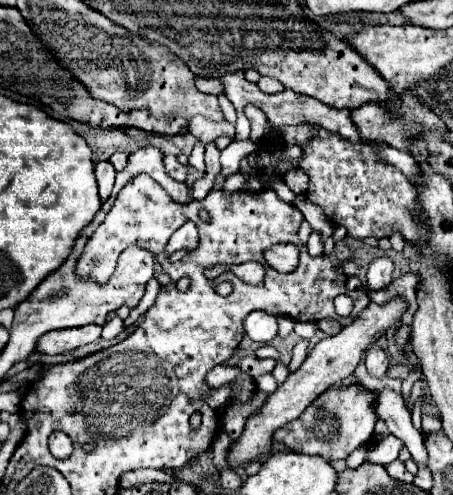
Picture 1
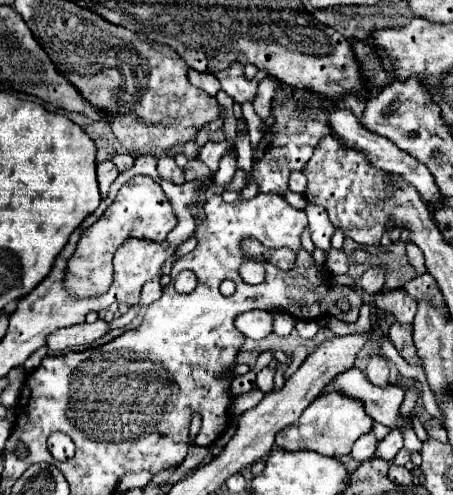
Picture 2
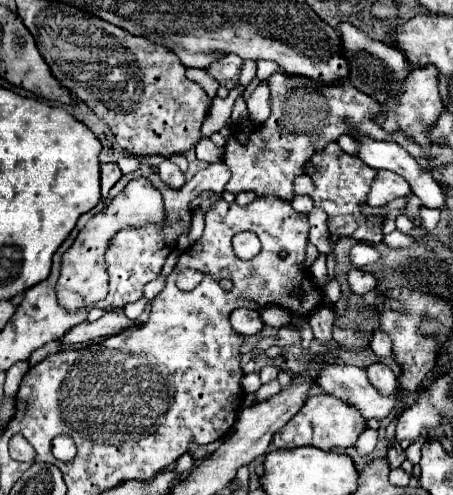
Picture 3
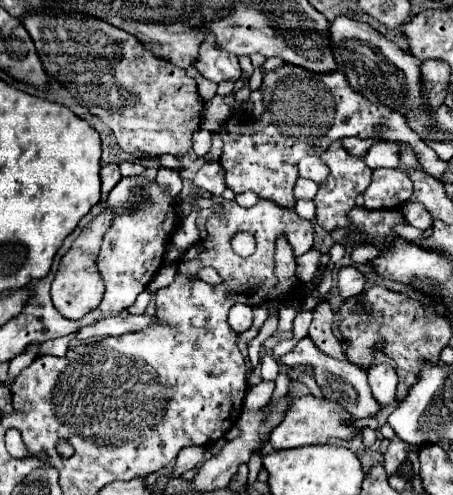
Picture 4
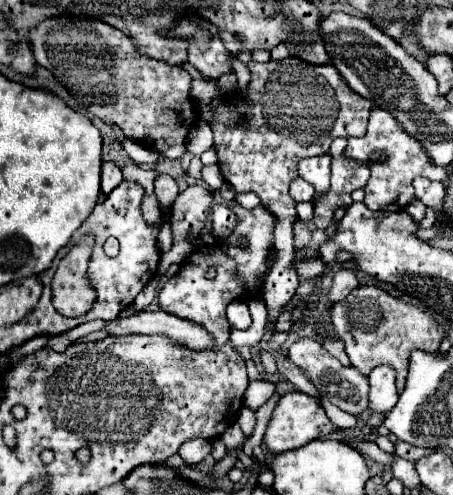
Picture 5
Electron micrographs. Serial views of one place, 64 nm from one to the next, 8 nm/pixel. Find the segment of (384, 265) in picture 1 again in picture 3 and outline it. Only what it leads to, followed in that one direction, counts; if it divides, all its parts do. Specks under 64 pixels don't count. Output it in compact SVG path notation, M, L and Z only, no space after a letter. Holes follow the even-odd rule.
M352 268L352 270L348 272L346 282L348 282L350 292L352 292L352 294L358 294L358 296L374 290L374 286L376 286L376 278L374 278L372 274L364 274L362 270L356 270L356 268Z

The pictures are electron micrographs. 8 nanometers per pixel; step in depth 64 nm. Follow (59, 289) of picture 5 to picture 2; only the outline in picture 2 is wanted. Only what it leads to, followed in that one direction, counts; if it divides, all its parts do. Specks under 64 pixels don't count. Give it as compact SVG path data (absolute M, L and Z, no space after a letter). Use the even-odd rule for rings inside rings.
M134 176L120 190L108 210L80 234L78 246L68 260L64 290L76 298L94 298L108 292L112 284L112 254L114 250L128 238L150 238L164 240L168 230L172 230L174 216L168 198L164 196L160 184L156 184L150 176Z

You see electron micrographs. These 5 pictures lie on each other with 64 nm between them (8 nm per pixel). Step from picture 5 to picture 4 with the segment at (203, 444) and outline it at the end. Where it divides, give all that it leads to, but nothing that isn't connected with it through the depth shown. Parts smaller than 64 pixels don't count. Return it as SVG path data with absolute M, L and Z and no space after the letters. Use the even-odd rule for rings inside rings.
M186 446L186 448L182 448L180 454L178 454L176 468L174 468L172 476L182 476L184 472L198 466L198 462L204 460L204 454L206 454L206 446Z

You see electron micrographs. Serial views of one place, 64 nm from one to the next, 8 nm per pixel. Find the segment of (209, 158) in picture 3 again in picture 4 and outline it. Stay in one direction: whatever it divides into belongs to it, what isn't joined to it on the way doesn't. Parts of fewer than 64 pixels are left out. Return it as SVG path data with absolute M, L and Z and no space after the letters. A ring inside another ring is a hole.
M204 128L196 130L194 136L192 136L192 150L194 150L194 154L198 158L204 158L208 154L210 146L212 146L212 132L208 132Z

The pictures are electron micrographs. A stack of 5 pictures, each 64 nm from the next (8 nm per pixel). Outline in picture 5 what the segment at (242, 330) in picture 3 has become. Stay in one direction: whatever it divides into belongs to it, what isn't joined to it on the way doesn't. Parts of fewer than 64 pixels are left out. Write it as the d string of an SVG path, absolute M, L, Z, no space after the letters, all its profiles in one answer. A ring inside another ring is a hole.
M234 300L228 304L228 320L232 328L240 328L246 330L252 320L250 320L250 312L248 312L248 304L242 300Z

